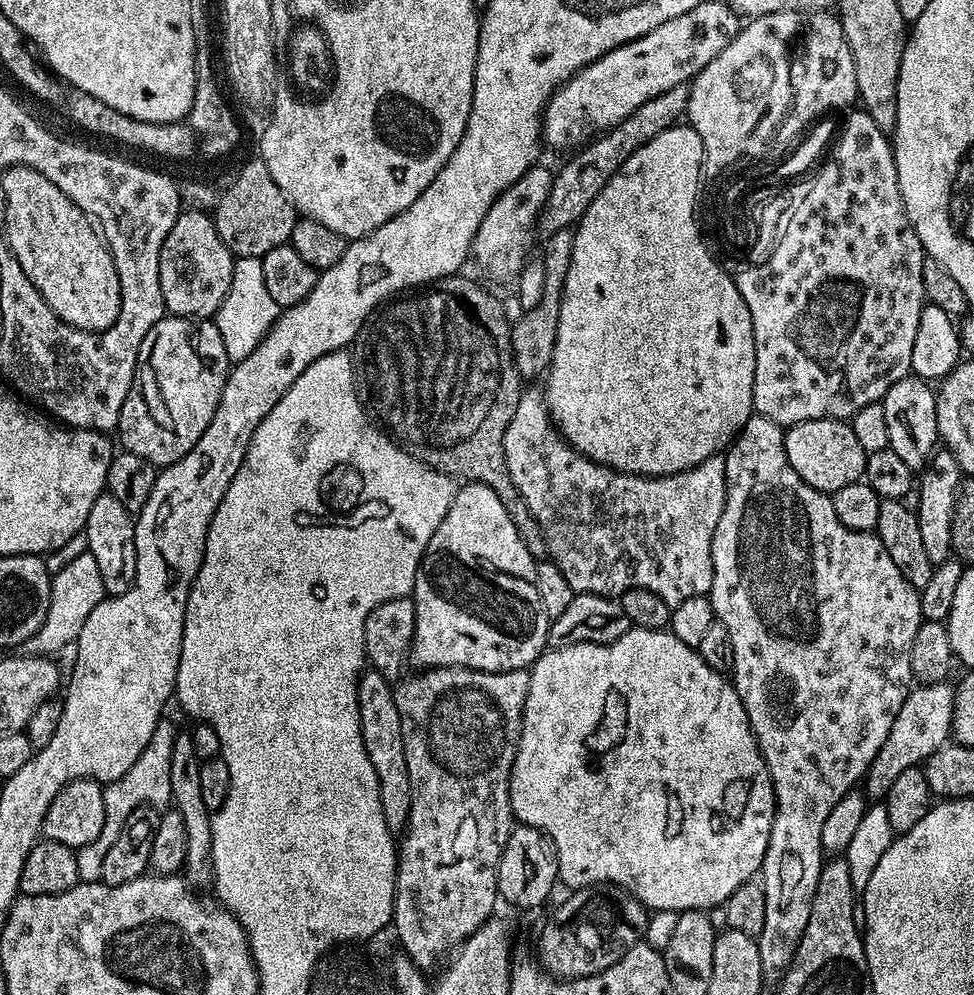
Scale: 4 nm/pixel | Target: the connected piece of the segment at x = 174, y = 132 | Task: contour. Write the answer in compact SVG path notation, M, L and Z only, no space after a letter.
M26 44L21 46L20 52L16 52L16 64L20 64L20 68L5 69L5 73L12 80L16 80L34 97L48 104L60 104L64 102L64 108L68 112L69 118L82 129L92 134L104 136L128 146L154 152L160 156L166 156L176 160L190 157L193 150L197 149L198 142L189 123L185 121L150 123L130 118L129 115L122 114L121 111L114 110L113 107L98 101L98 98L94 98L93 95L88 95L85 91L80 91L77 88L68 87L47 67L38 64Z

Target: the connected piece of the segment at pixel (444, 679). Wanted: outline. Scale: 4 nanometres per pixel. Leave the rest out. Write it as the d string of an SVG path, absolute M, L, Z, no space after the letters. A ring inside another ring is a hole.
M429 668L419 674L421 676L412 676L409 680L395 681L392 690L398 702L398 714L402 714L406 770L410 770L412 779L412 805L406 821L406 831L402 836L404 841L401 839L398 844L396 906L392 910L392 924L394 929L396 928L396 936L400 939L399 947L403 952L419 968L431 970L440 959L443 961L453 949L472 937L495 913L492 911L495 910L496 904L498 905L496 875L502 858L502 850L514 827L508 779L512 773L516 750L520 747L520 738L524 730L524 703L530 686L530 675L523 668L515 668L512 672L479 672L473 668Z

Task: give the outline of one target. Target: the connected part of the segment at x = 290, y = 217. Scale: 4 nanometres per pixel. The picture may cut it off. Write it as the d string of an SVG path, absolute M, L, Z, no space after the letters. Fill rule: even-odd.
M253 158L236 176L236 181L223 189L214 205L216 233L232 251L233 257L263 257L274 246L289 243L298 219L298 209L281 188L270 178L270 170L263 160Z

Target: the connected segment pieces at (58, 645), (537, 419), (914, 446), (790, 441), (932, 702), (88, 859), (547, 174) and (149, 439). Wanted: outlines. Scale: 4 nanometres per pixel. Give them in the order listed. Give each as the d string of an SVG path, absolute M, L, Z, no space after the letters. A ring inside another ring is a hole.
M88 551L78 554L70 566L58 570L58 574L52 577L52 589L50 590L50 606L42 626L22 646L23 655L51 657L52 652L60 652L64 647L71 645L78 638L86 618L90 618L90 610L98 606L106 598L102 586L102 574L98 574L98 562L94 562Z
M525 387L520 393L520 401L514 410L514 418L510 418L510 426L506 426L504 435L504 465L508 468L508 479L513 489L520 491L526 507L532 511L534 519L540 523L544 531L544 540L548 543L548 552L551 563L562 570L566 582L570 582L573 593L589 592L595 596L610 596L618 598L631 588L645 588L658 598L662 598L670 605L686 602L686 598L695 596L708 596L712 591L712 543L714 542L714 529L718 527L718 518L722 518L722 510L726 502L726 462L724 456L717 454L706 458L698 466L685 472L675 472L669 476L635 476L629 472L618 472L606 464L600 464L588 456L583 456L577 448L572 447L556 427L548 397L543 391L536 388Z
M913 374L906 375L898 382L894 382L894 386L890 386L882 403L886 410L888 447L894 450L894 454L898 454L898 458L902 458L902 462L906 462L906 466L913 470L923 469L937 451L940 435L936 421L936 393L933 385Z
M830 418L798 422L785 431L784 445L793 470L814 490L831 494L863 477L866 454L854 438L851 423Z
M949 683L924 684L913 687L886 736L886 742L876 752L864 775L867 793L881 795L895 780L900 772L917 767L944 746L949 739L952 725L952 712L955 708L955 691ZM948 736L948 737L947 737Z
M162 718L154 726L154 734L150 734L150 742L146 742L146 750L138 754L138 762L122 774L114 782L103 785L104 790L104 821L102 822L102 834L94 838L86 846L75 849L76 861L78 862L78 874L85 884L94 884L100 880L102 874L102 858L114 846L118 834L122 834L126 818L139 808L155 808L164 810L172 804L172 791L170 790L170 754L174 754L174 738L178 731L168 718Z
M533 166L528 169L518 182L514 182L486 210L486 218L482 218L482 226L478 226L476 236L472 240L471 255L476 256L480 268L489 272L496 280L515 281L529 259L528 251L532 248L532 235L538 232L538 221L541 219L546 198L550 194L553 169Z
M171 314L165 315L163 320L152 327L152 337L150 340L150 348L152 344L152 353L148 356L148 368L153 372L152 380L156 383L156 412L160 416L165 416L168 419L168 428L155 416L154 413L148 409L148 404L144 401L144 396L139 392L139 387L133 386L128 392L126 402L122 406L120 411L120 423L118 425L118 433L120 432L120 440L125 449L134 454L141 456L143 460L148 460L152 464L157 466L167 466L178 462L186 454L190 454L190 450L194 446L194 442L198 442L198 438L202 438L202 434L206 430L206 426L210 426L210 422L214 418L214 410L218 410L218 402L222 398L222 390L224 389L224 383L228 380L228 374L230 371L230 361L226 354L226 349L222 342L222 334L218 334L218 326L215 322L208 318L189 318L187 316L174 316Z

